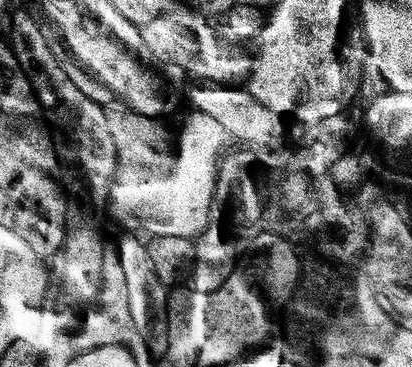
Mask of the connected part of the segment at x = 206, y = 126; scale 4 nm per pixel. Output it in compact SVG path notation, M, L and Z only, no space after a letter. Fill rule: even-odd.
M124 106L118 109L118 112L109 112L111 138L115 138L117 151L117 173L109 187L107 207L113 211L113 216L117 220L138 220L142 228L140 231L149 232L150 237L196 237L197 233L211 224L209 212L211 216L211 209L215 204L213 191L217 177L217 162L226 147L224 144L227 143L223 126L219 126L215 118L207 118L207 114L202 112L190 111L181 128L172 128L171 125L164 124L164 119L141 116L137 112L130 112Z

